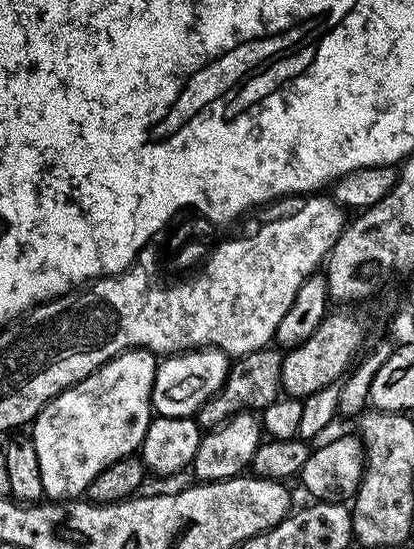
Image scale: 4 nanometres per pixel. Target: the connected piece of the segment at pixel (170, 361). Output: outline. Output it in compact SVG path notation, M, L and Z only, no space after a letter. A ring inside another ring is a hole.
M200 347L192 351L180 351L165 356L159 362L154 378L150 406L164 417L197 416L198 411L224 385L230 372L231 356L219 347Z

